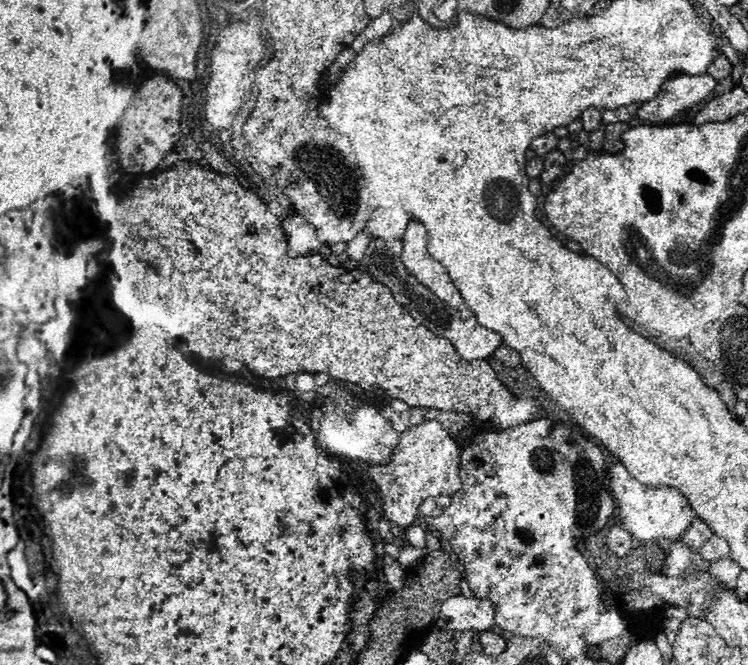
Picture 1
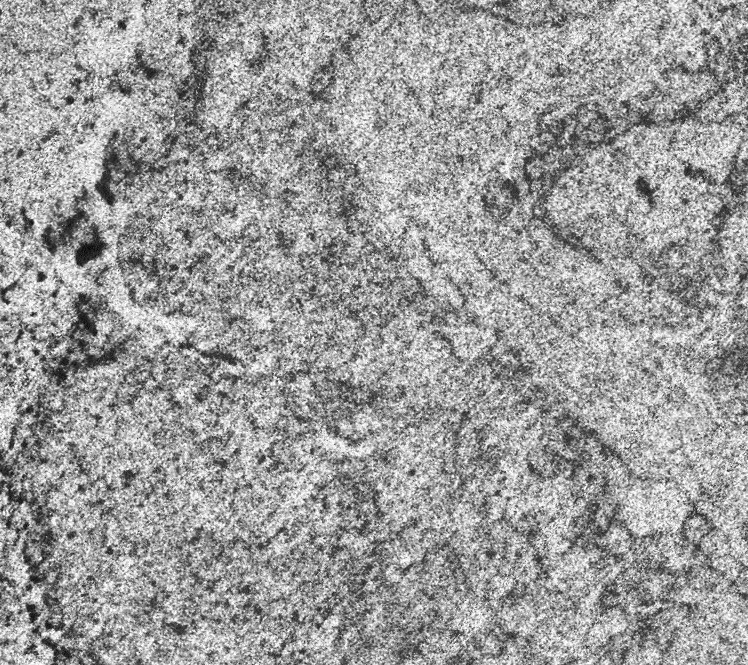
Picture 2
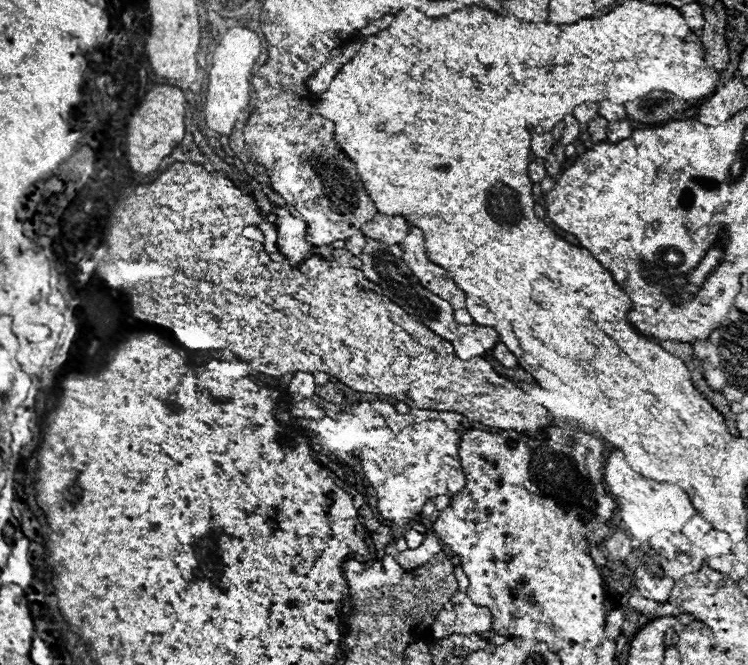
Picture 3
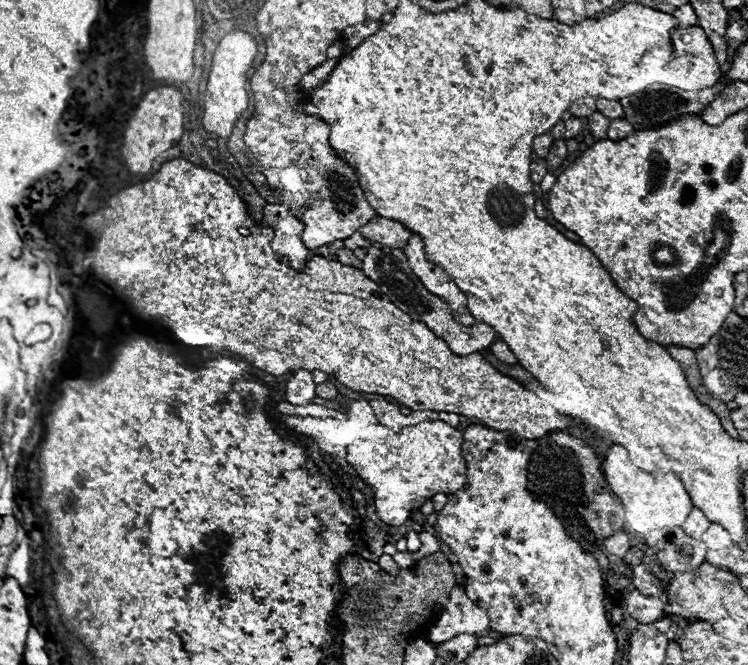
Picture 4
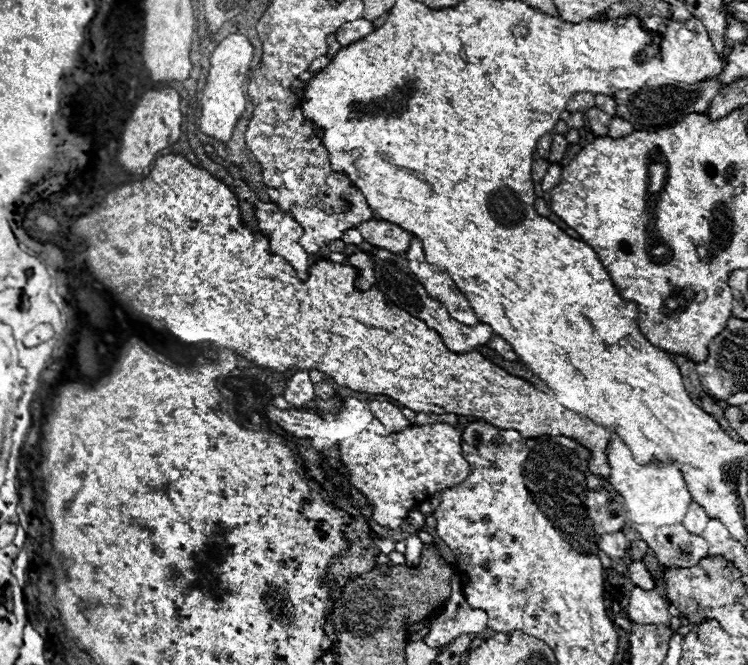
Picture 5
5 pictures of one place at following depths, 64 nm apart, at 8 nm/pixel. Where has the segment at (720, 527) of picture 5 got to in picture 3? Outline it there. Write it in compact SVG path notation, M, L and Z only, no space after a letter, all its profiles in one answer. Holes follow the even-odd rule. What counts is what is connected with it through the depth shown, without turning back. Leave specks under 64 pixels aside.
M710 530L704 538L704 552L706 554L722 554L722 552L728 552L730 548L732 548L732 542L726 532Z

